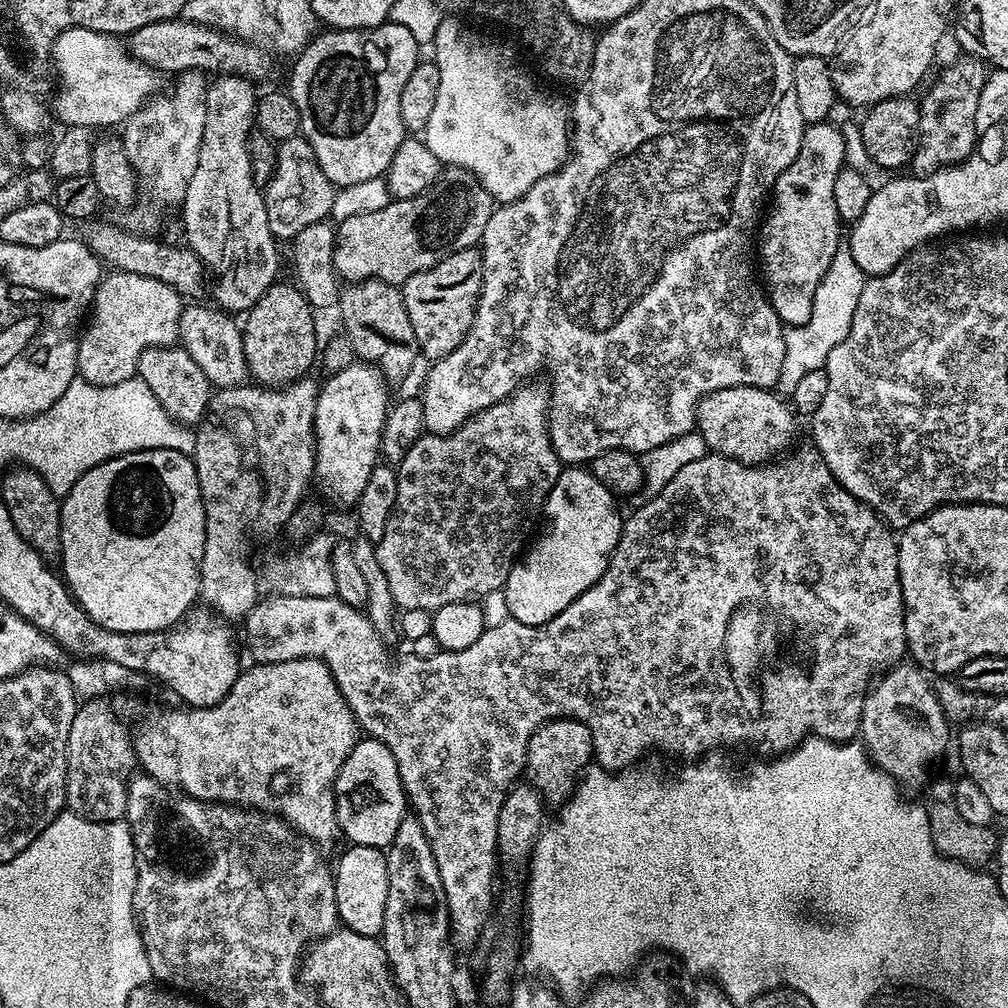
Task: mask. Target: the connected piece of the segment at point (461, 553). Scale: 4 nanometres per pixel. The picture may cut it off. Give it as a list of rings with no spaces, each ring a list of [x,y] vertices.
[[[547,383],[531,384],[517,388],[511,396],[490,405],[486,410],[478,413],[477,416],[473,416],[468,423],[454,429],[450,434],[445,436],[435,434],[420,436],[409,446],[406,454],[400,459],[399,467],[401,469],[409,468],[412,472],[398,475],[396,505],[392,511],[390,522],[386,526],[386,534],[382,534],[382,542],[376,545],[378,562],[382,562],[382,570],[386,570],[386,578],[390,582],[390,594],[394,598],[397,609],[418,610],[419,608],[425,608],[429,614],[432,614],[436,609],[446,606],[447,603],[471,601],[473,598],[480,598],[478,596],[488,596],[491,592],[499,593],[503,589],[512,565],[516,563],[522,549],[525,547],[524,539],[527,538],[532,523],[535,522],[536,515],[538,517],[541,515],[544,502],[562,471],[560,459],[556,456],[556,451],[550,442],[550,434],[548,433],[549,385]]]

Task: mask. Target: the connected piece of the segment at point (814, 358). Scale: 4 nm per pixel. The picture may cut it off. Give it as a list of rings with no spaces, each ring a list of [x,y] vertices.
[[[841,246],[836,249],[834,258],[814,294],[814,310],[810,318],[804,324],[789,327],[784,333],[786,342],[786,358],[782,358],[782,370],[780,371],[779,391],[790,394],[798,381],[810,370],[824,368],[828,363],[830,350],[846,338],[846,334],[852,325],[854,310],[858,306],[858,298],[864,289],[866,275],[859,268],[858,263],[851,257],[851,250],[848,246]]]

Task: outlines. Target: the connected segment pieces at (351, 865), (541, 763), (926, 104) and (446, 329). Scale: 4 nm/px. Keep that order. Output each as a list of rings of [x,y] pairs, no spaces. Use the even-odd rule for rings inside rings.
[[[352,844],[334,864],[336,914],[343,927],[363,936],[380,936],[386,918],[386,852],[374,846]]]
[[[557,718],[549,720],[529,736],[526,745],[526,776],[544,798],[564,798],[573,791],[578,777],[593,759],[592,735],[581,720]]]
[[[964,54],[958,58],[952,67],[943,70],[928,94],[919,99],[919,138],[910,165],[917,175],[927,176],[941,167],[963,163],[976,147],[978,98],[988,72],[979,57]]]
[[[467,248],[450,254],[430,270],[414,274],[402,286],[410,326],[414,326],[420,351],[425,357],[429,356],[429,361],[442,359],[460,345],[462,338],[466,338],[480,300],[483,273],[483,255],[476,248]]]

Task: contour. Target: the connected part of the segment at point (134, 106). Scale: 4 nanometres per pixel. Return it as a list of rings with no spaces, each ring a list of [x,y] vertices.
[[[67,28],[50,49],[54,72],[60,75],[56,116],[61,125],[99,130],[107,124],[123,125],[149,103],[157,73],[132,57],[117,37],[89,28]]]

